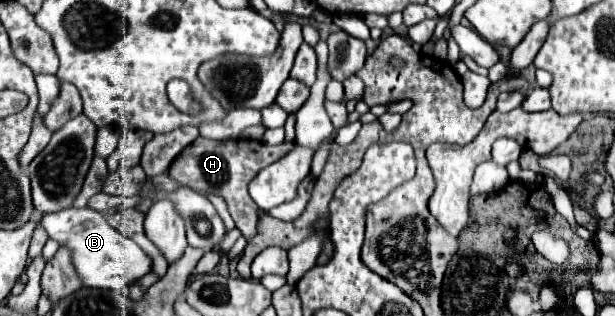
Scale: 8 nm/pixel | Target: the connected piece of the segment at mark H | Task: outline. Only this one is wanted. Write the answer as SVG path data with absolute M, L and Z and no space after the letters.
M197 138L193 144L189 144L171 164L169 176L179 180L181 184L197 190L207 190L213 194L219 194L225 198L229 212L235 220L235 226L241 230L245 238L251 238L255 234L257 226L257 204L249 198L247 184L257 176L259 170L273 164L281 156L285 156L293 144L279 144L279 146L261 146L251 140L225 140L225 142L213 142L207 138Z

